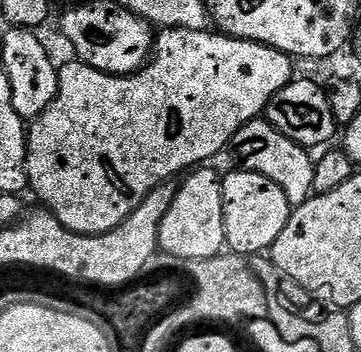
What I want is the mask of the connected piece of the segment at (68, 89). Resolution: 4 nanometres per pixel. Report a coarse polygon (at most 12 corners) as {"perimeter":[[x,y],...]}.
{"perimeter":[[165,27],[134,75],[59,67],[27,181],[104,235],[228,150],[292,56]]}

